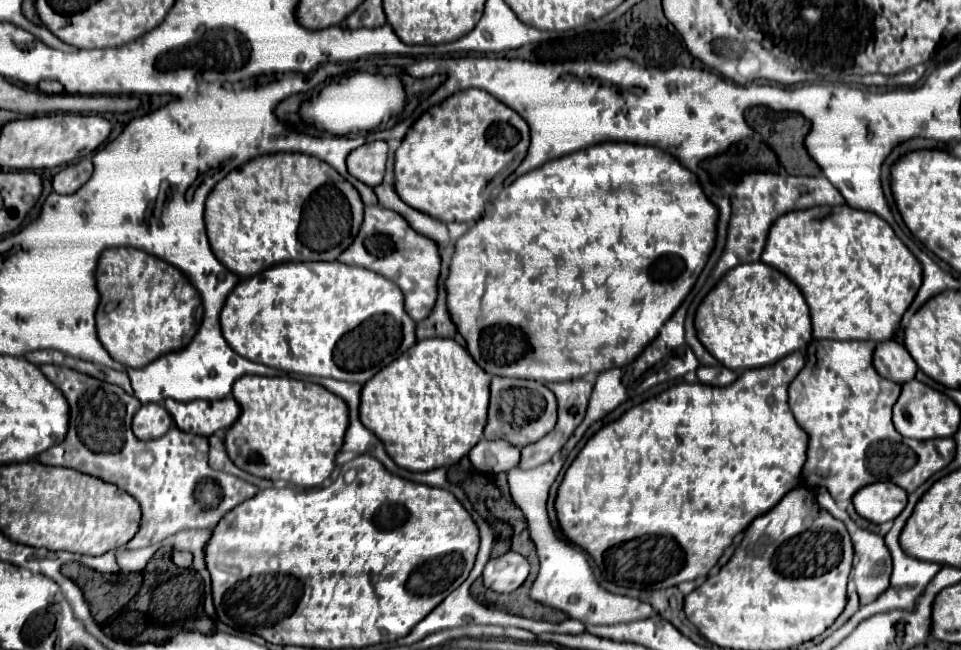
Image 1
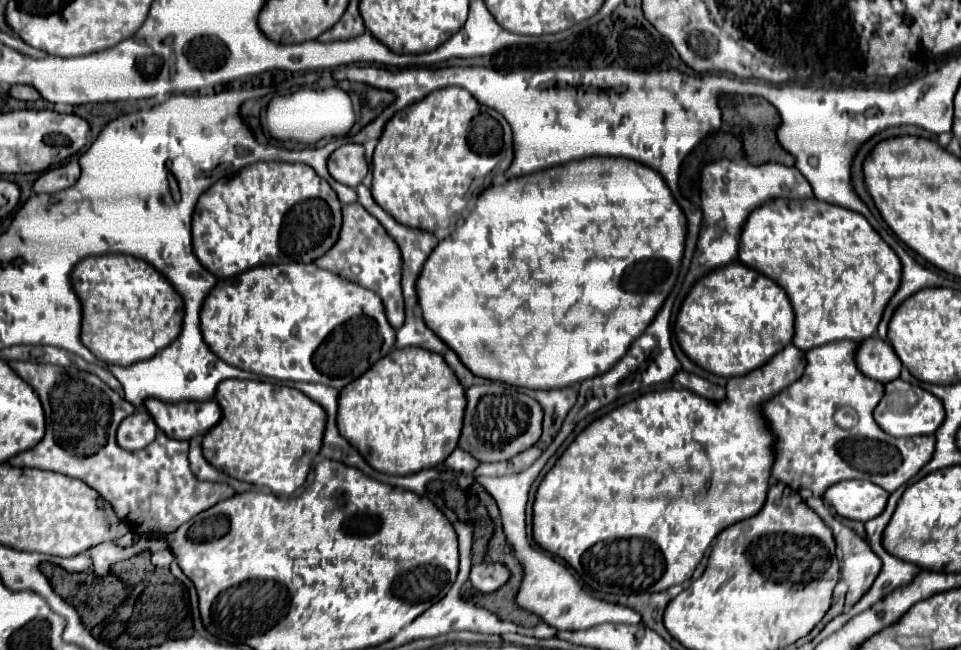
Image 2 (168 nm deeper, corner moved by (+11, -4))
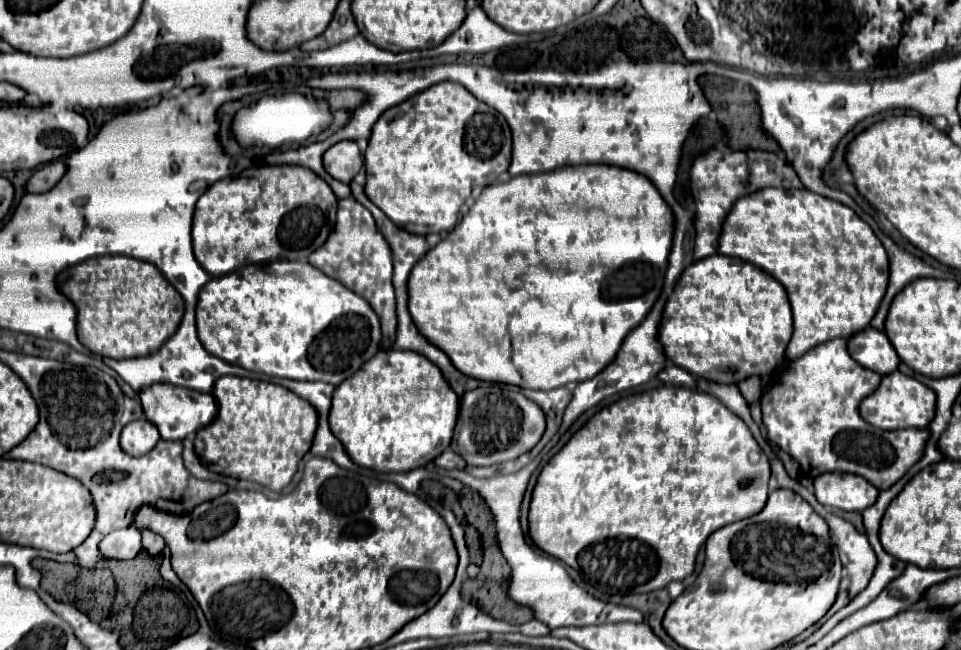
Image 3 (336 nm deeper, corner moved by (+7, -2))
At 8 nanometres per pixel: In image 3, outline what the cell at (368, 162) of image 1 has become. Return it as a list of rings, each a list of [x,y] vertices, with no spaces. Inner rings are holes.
[[[345,140],[345,142],[337,142],[335,146],[331,146],[325,152],[323,162],[325,162],[325,170],[333,178],[349,184],[357,176],[357,172],[361,170],[363,156],[361,156],[357,142]]]

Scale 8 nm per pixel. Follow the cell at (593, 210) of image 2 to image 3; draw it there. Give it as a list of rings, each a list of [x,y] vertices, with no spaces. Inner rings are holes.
[[[579,164],[543,174],[519,175],[507,182],[497,182],[483,188],[481,196],[463,216],[461,224],[453,228],[445,240],[433,246],[429,254],[417,262],[417,266],[413,266],[407,280],[409,312],[421,334],[425,334],[431,342],[437,342],[437,346],[445,350],[449,360],[455,362],[457,370],[463,374],[469,374],[477,380],[507,382],[531,390],[553,390],[557,386],[585,382],[609,366],[609,362],[613,362],[625,336],[647,318],[649,310],[657,302],[663,290],[671,248],[673,210],[653,186],[653,182],[635,170],[625,170],[611,164]]]

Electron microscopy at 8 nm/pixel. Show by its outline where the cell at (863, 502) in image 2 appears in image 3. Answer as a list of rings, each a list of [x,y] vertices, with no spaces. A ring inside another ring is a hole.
[[[825,472],[815,480],[815,496],[823,506],[845,512],[863,512],[877,502],[879,490],[857,474]]]

